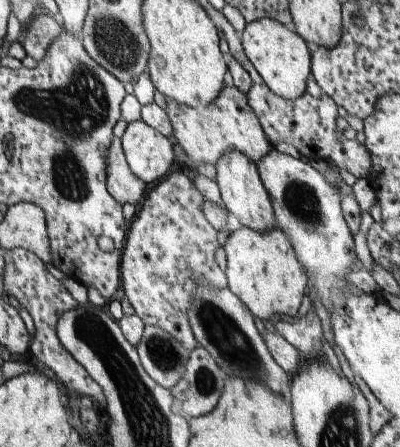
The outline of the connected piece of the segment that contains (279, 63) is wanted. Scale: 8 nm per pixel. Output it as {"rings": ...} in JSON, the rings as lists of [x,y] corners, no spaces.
{"rings":[[[264,17],[248,23],[241,33],[246,57],[253,62],[262,79],[274,93],[288,100],[302,97],[311,73],[311,52],[306,41],[294,29],[274,18]]]}

